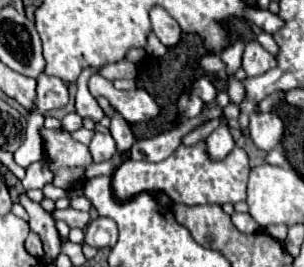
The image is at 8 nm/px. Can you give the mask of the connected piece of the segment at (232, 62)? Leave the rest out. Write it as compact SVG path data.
M233 41L233 43L229 43L223 51L221 51L221 59L225 61L225 65L227 65L227 73L233 77L235 75L235 71L241 67L241 57L243 57L243 49L245 49L245 45L243 45L243 41Z

